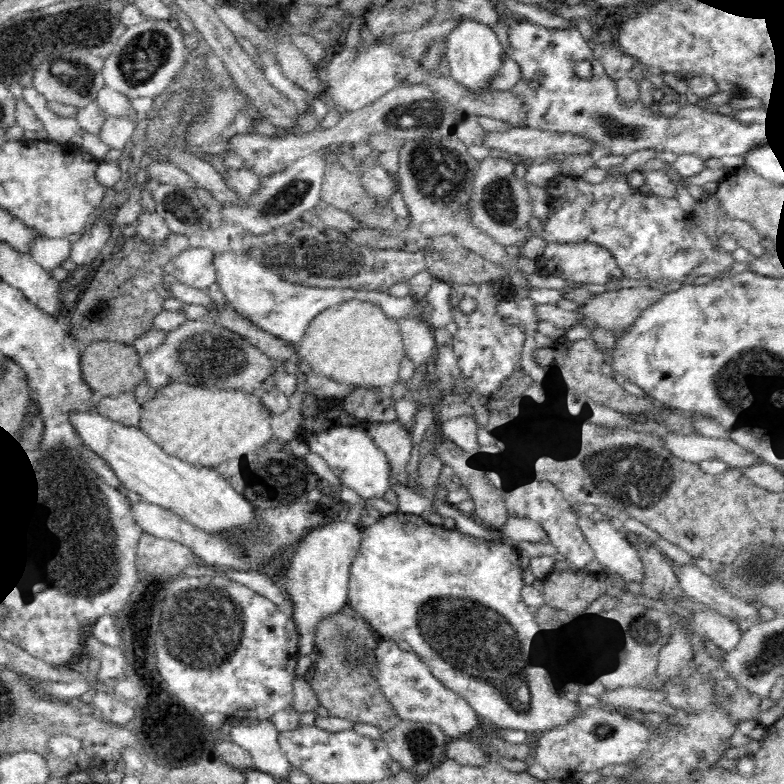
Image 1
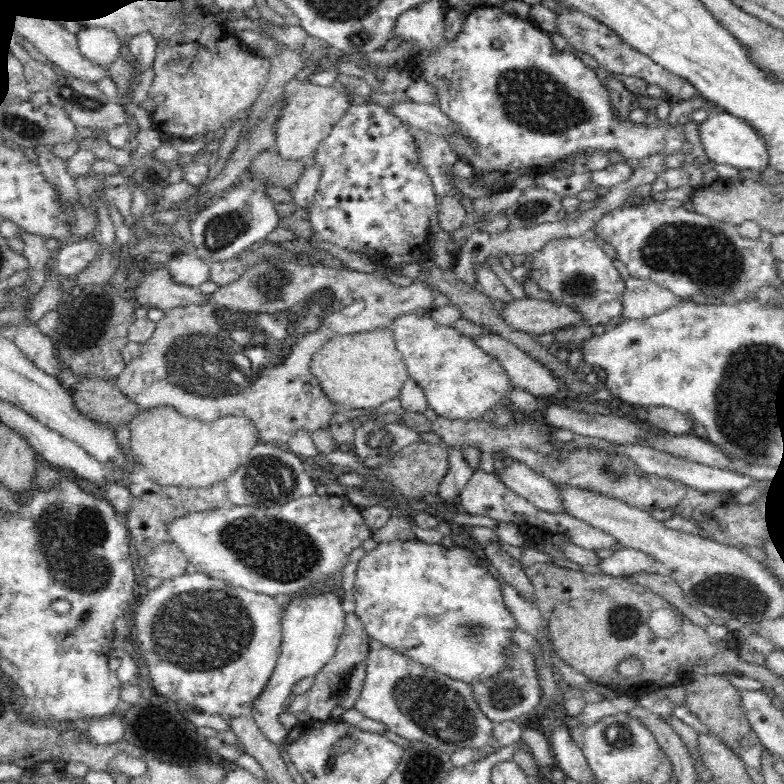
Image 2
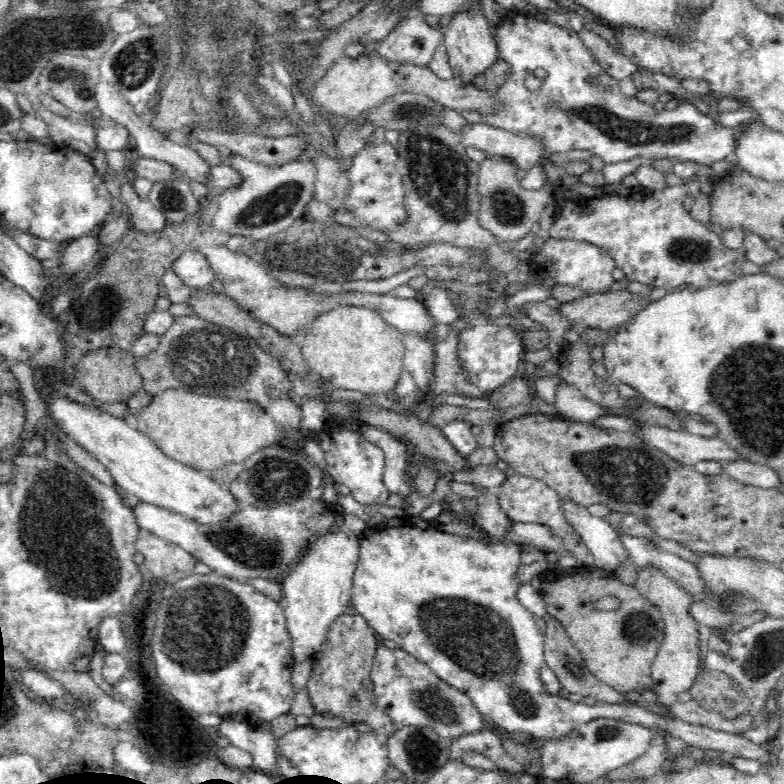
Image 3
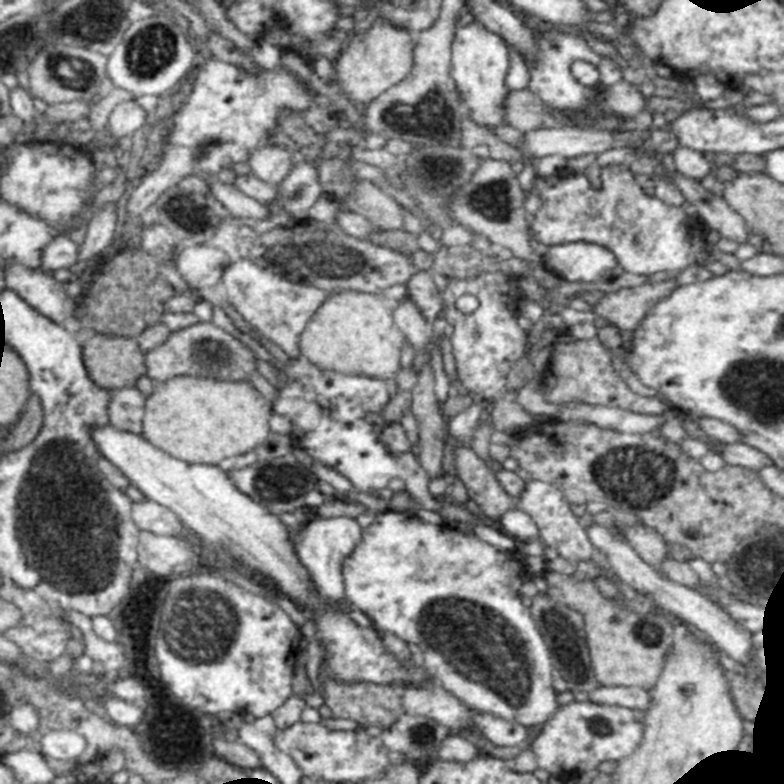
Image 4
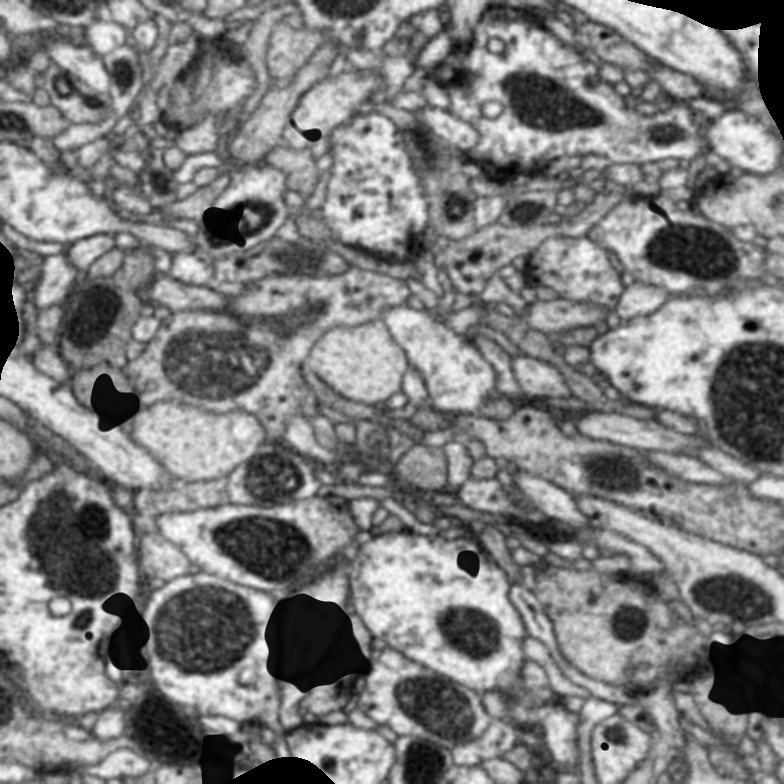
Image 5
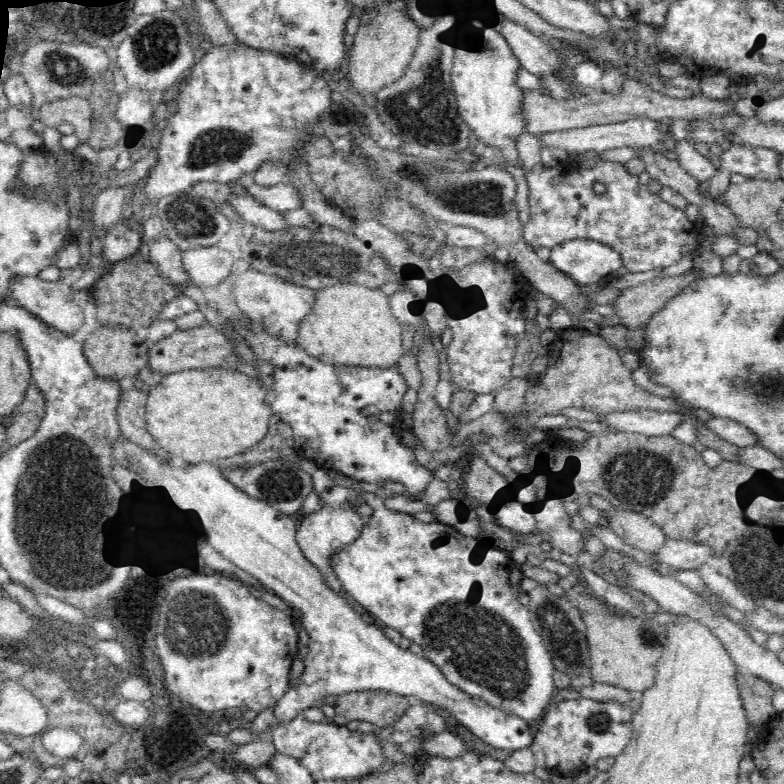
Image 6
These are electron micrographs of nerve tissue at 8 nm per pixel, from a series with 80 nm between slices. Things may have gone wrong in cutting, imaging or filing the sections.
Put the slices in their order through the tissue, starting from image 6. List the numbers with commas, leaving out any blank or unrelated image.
6, 4, 1, 3, 5, 2

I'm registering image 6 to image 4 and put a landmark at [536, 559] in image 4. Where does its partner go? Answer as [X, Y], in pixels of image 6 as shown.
[536, 559]

